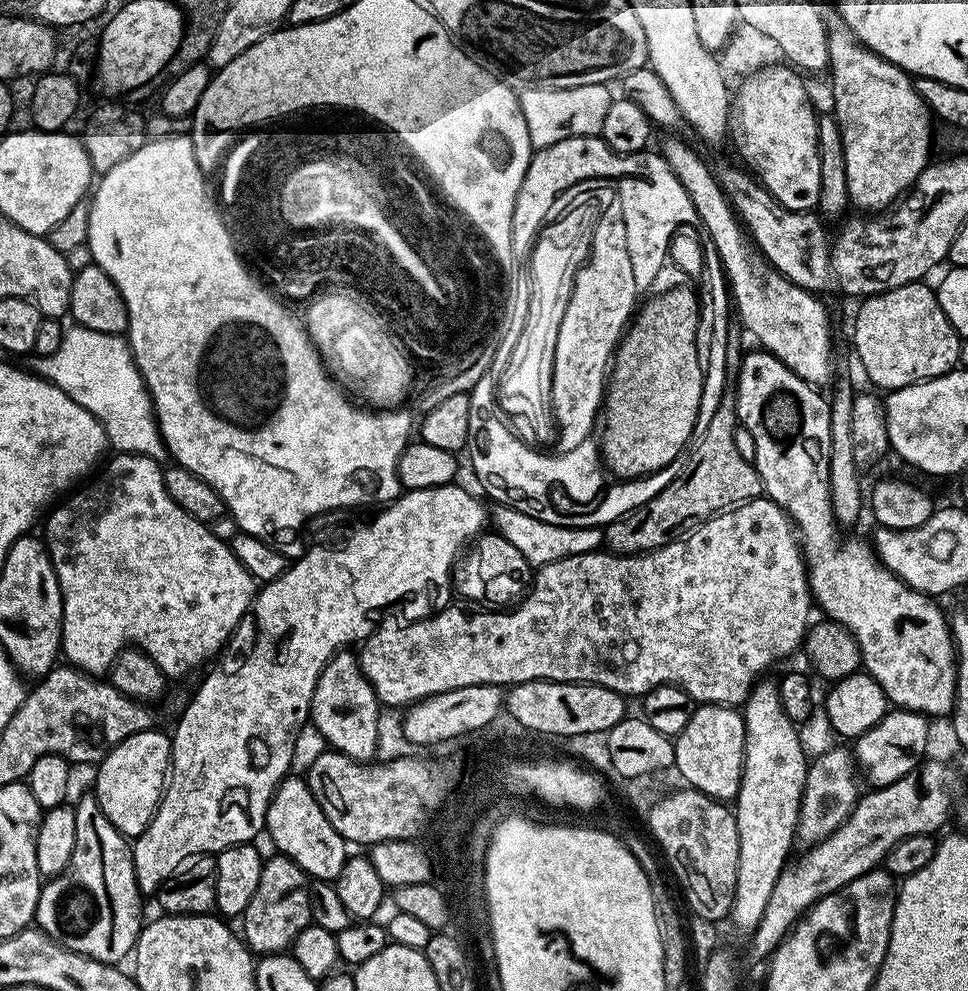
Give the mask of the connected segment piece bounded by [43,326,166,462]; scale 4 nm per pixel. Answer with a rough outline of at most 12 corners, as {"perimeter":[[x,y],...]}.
{"perimeter":[[69,327],[43,364],[117,453],[165,459],[124,336]]}

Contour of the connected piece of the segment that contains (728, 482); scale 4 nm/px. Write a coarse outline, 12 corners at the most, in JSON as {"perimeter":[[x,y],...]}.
{"perimeter":[[725,394],[682,474],[607,525],[618,556],[653,552],[761,499]]}

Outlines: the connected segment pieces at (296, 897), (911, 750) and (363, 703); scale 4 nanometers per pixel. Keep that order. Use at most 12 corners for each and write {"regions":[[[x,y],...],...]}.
{"regions":[[[264,860],[242,917],[253,953],[280,954],[312,923],[309,876]],[[890,710],[855,737],[869,785],[898,782],[925,759],[929,717]],[[341,650],[314,686],[311,727],[361,762],[382,705],[357,653]]]}

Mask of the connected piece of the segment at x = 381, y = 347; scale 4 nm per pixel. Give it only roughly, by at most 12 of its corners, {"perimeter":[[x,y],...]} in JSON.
{"perimeter":[[348,290],[313,295],[308,337],[329,376],[399,409],[413,361]]}

